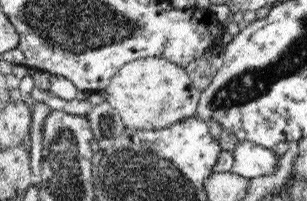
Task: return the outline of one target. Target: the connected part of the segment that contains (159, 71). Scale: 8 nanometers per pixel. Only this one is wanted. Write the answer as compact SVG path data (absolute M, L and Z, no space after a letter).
M140 58L125 63L105 90L106 101L121 117L124 127L163 129L194 116L200 99L184 69L164 58Z

